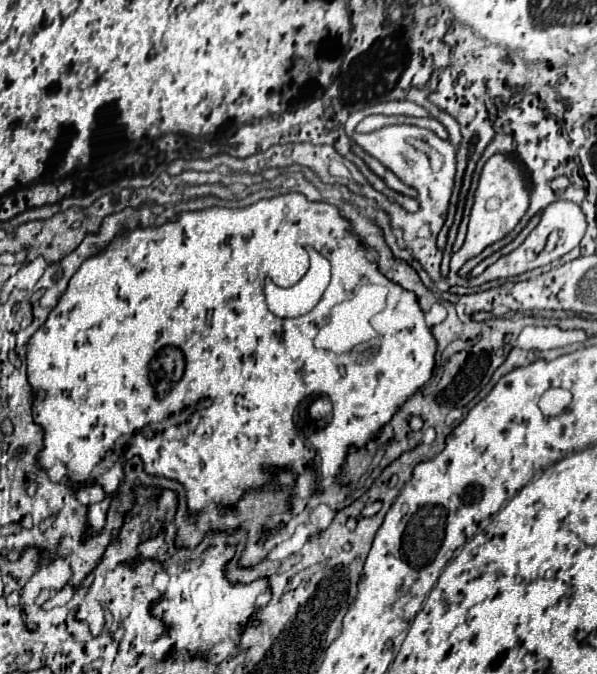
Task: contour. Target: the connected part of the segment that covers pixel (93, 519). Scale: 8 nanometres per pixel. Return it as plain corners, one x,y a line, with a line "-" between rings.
105,498
103,502
99,502
99,504
95,504
95,506
89,506
89,514
87,514
89,530
87,530
87,532
97,532
97,530
103,528
107,508
109,508
109,498

